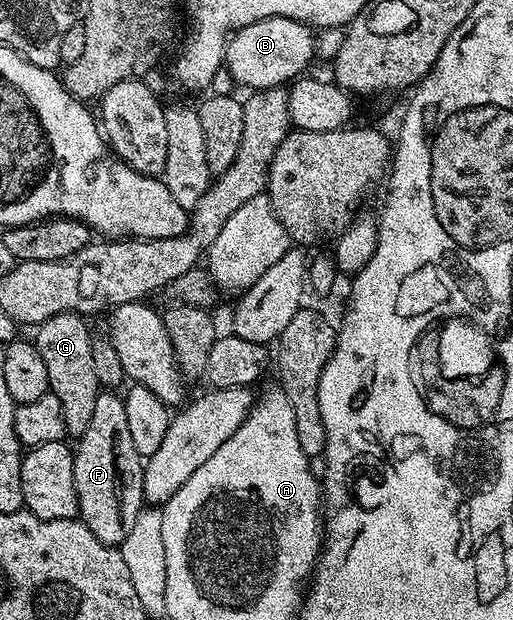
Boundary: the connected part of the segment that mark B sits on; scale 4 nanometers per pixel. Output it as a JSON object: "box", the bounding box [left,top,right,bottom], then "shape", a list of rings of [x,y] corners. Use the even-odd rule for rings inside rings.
{"box":[224,16,317,90],"shape":[[[281,16],[262,18],[258,22],[250,22],[250,26],[237,28],[228,37],[228,45],[224,48],[224,68],[232,75],[234,83],[241,84],[242,87],[248,88],[247,90],[278,88],[303,77],[309,71],[308,63],[316,56],[317,39],[317,33],[309,25],[297,20],[282,18]]]}

